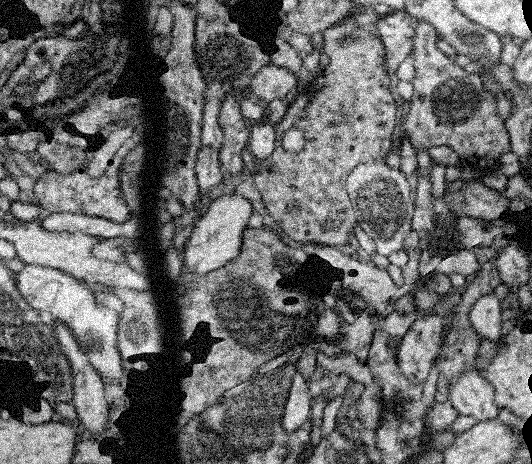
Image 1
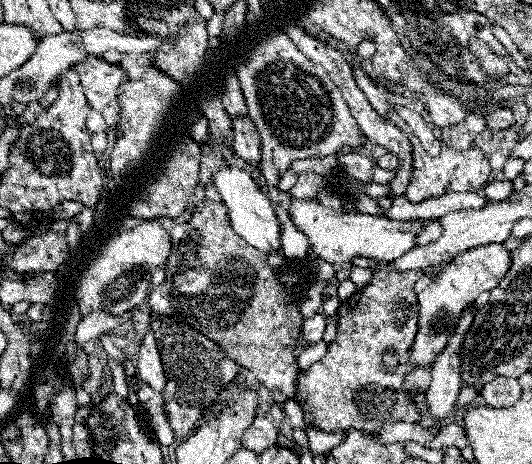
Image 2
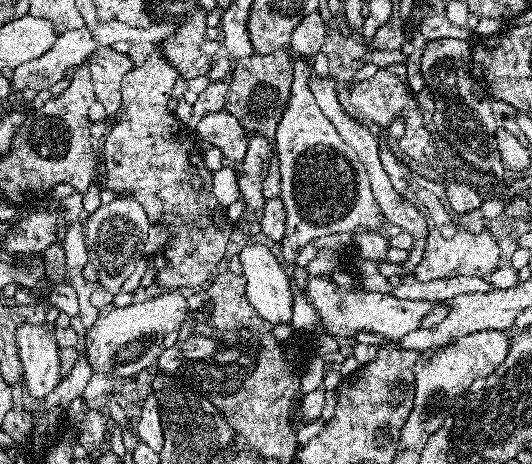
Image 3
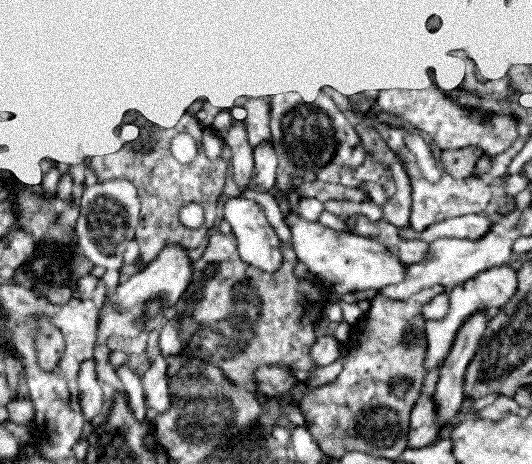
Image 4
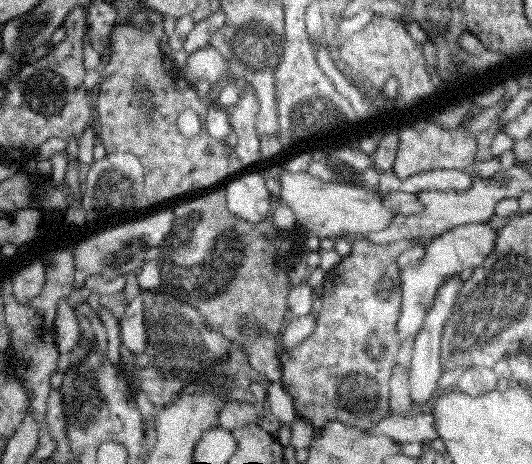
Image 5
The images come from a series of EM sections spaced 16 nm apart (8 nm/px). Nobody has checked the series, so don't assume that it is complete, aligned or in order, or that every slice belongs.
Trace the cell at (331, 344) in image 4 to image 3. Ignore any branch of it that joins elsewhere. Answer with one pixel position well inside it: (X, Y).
(313, 403)

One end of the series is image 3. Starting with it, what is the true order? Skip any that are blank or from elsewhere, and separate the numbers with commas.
3, 2, 1, 5, 4

